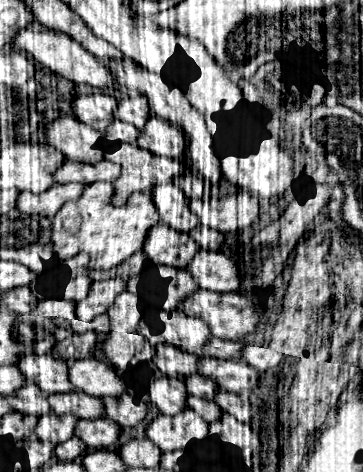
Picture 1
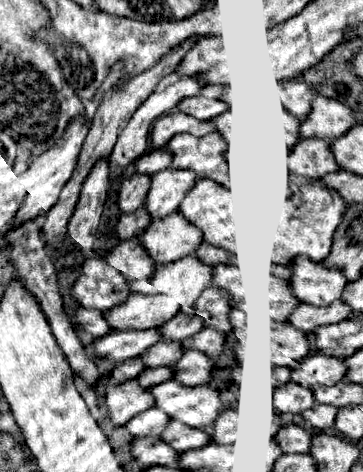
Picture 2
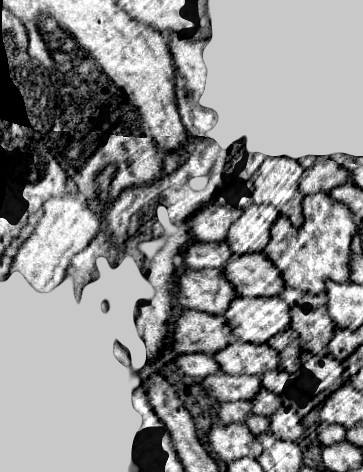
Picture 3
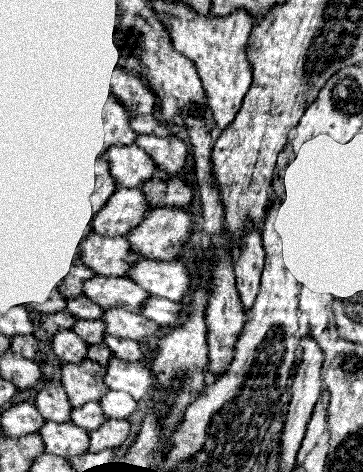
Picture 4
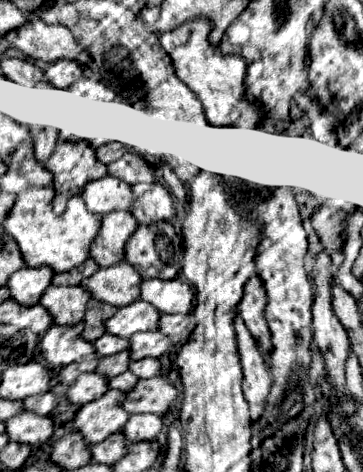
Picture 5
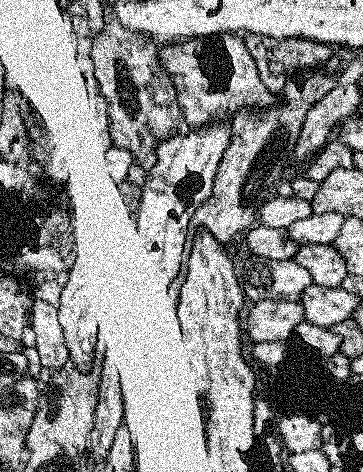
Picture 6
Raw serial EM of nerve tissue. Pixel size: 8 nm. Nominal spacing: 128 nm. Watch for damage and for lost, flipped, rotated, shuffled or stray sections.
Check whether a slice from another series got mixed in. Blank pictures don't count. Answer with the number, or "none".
none

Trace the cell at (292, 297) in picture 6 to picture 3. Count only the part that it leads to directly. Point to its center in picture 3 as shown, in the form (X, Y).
(205, 291)

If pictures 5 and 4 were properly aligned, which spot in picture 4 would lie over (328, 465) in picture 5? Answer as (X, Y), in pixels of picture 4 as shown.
(276, 457)

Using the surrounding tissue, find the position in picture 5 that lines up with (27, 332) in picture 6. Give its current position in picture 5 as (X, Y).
(344, 281)

